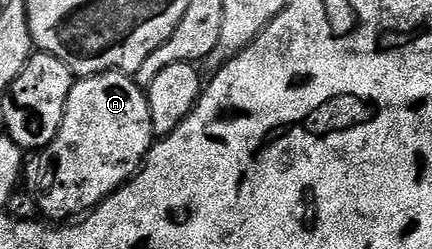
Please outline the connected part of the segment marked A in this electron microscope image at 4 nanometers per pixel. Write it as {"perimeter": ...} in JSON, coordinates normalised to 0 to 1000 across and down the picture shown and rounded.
{"perimeter":[[[245,281],[238,297],[181,309],[164,353],[164,386],[155,386],[146,498],[127,562],[100,606],[104,687],[95,699],[93,855],[113,884],[169,884],[204,859],[326,679],[356,566],[345,382],[301,301]]]}

